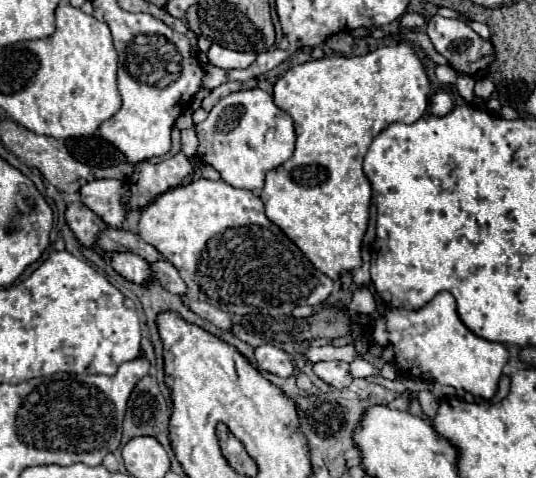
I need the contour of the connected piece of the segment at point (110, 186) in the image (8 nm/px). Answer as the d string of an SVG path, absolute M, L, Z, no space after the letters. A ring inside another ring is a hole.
M93 180L81 188L81 202L93 210L109 228L121 228L125 222L125 204L121 200L123 184L119 180Z

